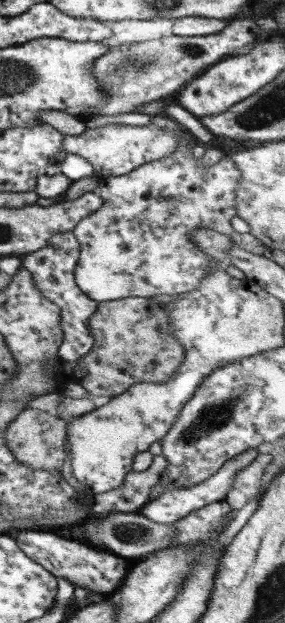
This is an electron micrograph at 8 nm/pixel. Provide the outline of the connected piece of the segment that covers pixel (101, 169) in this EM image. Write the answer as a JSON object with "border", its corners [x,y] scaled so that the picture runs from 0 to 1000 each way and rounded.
{"border":[[[193,177],[151,178],[130,191],[158,199],[179,199],[225,217],[221,247],[253,246],[295,252],[330,268],[330,278],[365,284],[446,281],[526,258],[586,252],[618,244],[632,228],[632,213],[565,207],[533,197],[509,202],[375,199],[365,204],[319,207],[302,204],[298,194],[284,189]]]}

